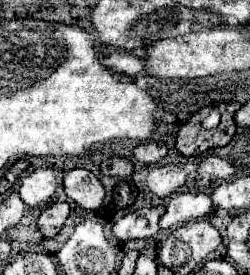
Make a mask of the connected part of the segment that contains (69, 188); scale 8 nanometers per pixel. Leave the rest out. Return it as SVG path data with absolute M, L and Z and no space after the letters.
M84 168L70 170L64 176L64 192L84 210L96 210L104 200L104 186L90 170Z

